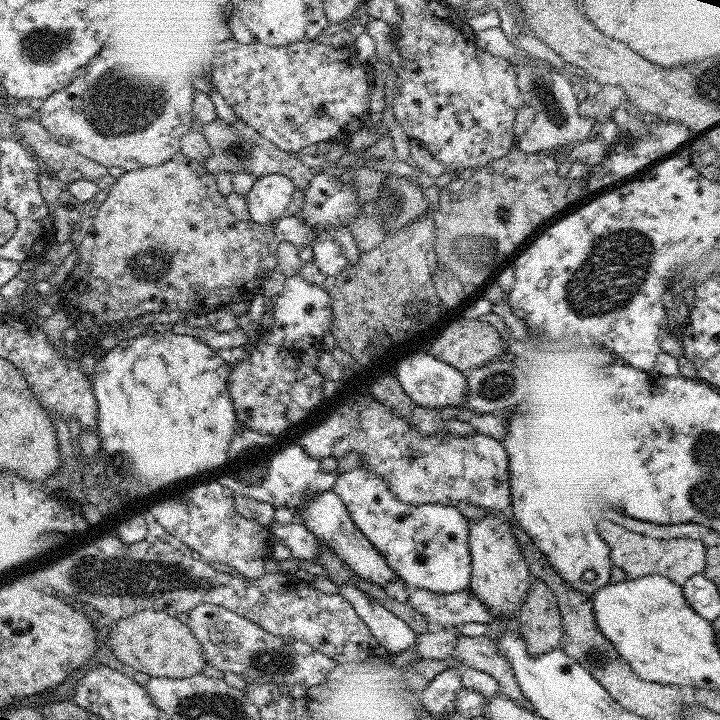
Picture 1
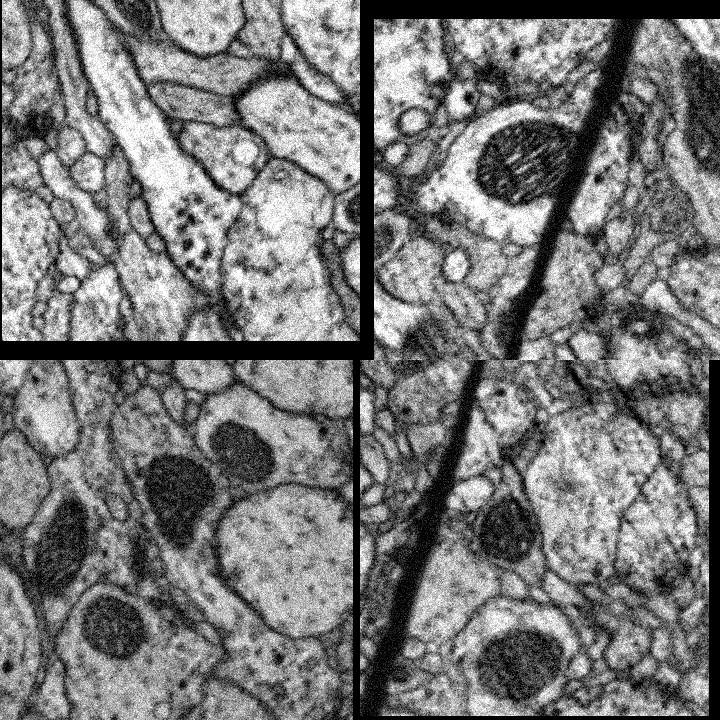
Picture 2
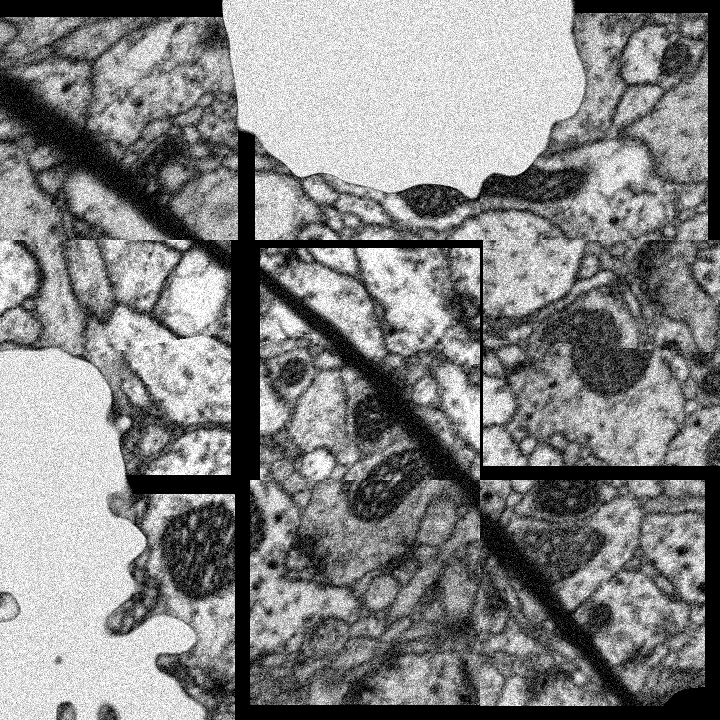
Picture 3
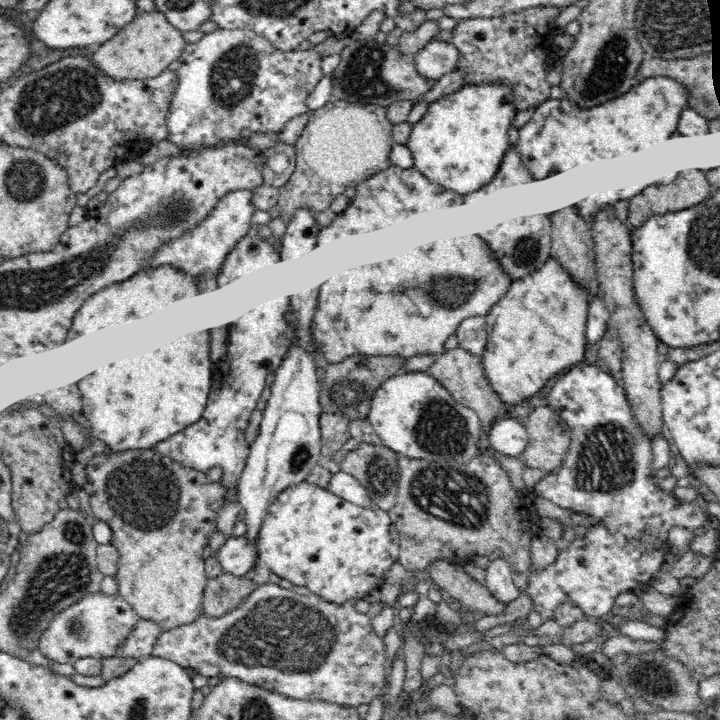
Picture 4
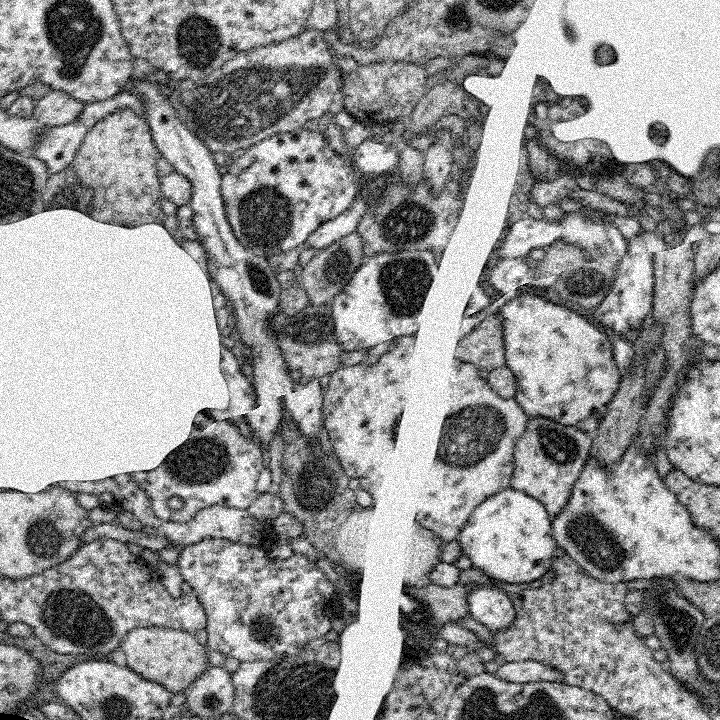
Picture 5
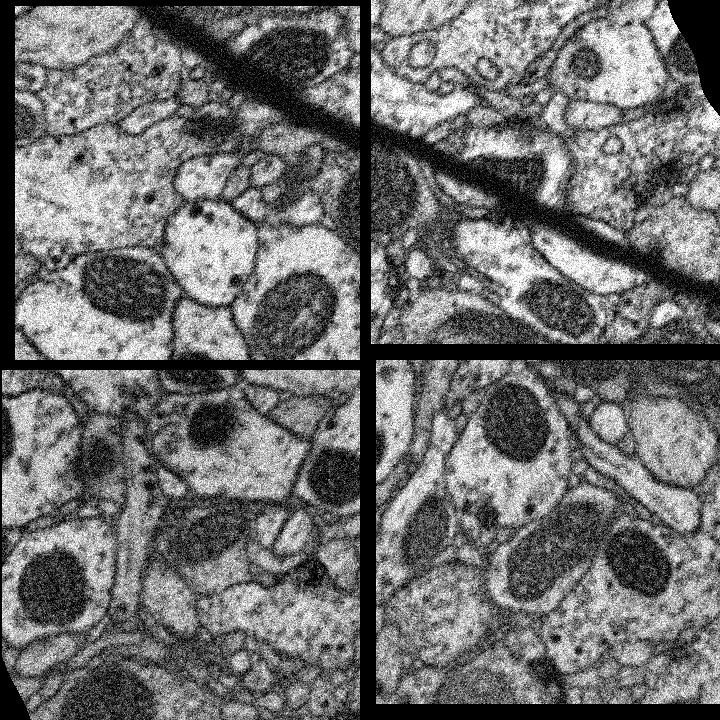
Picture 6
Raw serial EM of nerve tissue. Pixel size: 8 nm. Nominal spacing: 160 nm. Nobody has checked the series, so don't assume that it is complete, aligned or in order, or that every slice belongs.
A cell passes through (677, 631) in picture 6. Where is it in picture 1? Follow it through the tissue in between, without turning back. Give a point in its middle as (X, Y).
(280, 14)

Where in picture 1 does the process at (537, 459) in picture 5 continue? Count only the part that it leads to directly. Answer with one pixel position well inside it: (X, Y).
(499, 580)

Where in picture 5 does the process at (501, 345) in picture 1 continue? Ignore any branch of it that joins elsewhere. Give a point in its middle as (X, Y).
(483, 349)

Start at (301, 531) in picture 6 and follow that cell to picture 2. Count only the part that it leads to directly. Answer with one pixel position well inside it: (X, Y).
(521, 174)

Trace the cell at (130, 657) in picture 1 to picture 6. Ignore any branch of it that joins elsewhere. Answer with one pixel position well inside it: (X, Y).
(417, 0)

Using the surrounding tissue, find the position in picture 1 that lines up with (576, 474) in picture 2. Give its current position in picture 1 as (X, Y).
(313, 99)

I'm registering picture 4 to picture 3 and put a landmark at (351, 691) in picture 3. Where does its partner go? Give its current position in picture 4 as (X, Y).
(569, 665)

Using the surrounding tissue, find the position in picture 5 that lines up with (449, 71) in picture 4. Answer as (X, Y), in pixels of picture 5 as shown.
(511, 616)

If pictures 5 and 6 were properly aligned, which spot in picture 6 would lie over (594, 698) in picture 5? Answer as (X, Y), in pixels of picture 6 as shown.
(49, 133)

